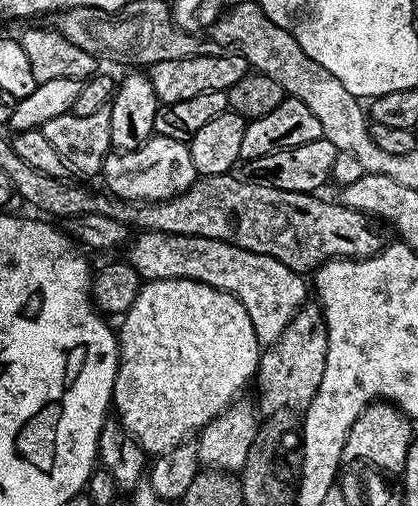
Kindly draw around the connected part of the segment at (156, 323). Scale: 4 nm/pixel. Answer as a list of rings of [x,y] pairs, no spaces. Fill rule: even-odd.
[[[175,277],[174,279],[158,279],[157,281],[144,281],[137,293],[137,298],[128,310],[122,314],[122,322],[118,325],[118,344],[120,347],[120,362],[112,379],[112,403],[111,408],[118,418],[118,424],[133,441],[148,455],[159,455],[168,453],[175,445],[181,444],[185,439],[195,434],[212,422],[215,417],[220,416],[229,405],[237,400],[236,397],[255,378],[260,367],[260,355],[262,346],[258,335],[252,326],[250,315],[246,315],[246,307],[237,297],[229,293],[221,293],[202,283],[201,281],[191,281],[185,277]]]

